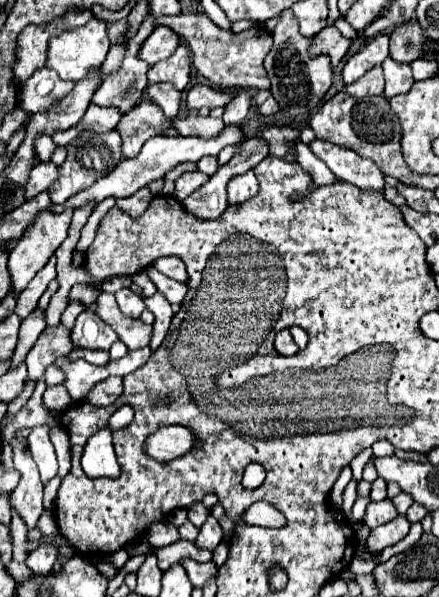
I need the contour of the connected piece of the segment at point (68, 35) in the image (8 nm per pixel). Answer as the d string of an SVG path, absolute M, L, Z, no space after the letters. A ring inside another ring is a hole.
M94 17L86 25L62 31L60 35L56 35L48 41L46 67L56 71L58 77L64 81L80 81L80 79L84 79L84 75L88 75L90 67L100 67L104 63L108 49L110 49L110 41L106 35L106 21L100 21Z

